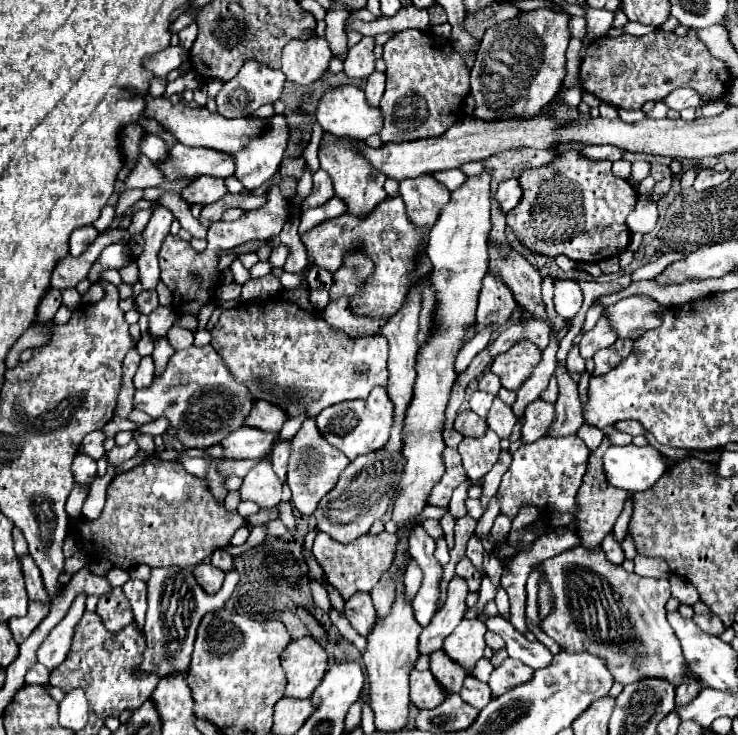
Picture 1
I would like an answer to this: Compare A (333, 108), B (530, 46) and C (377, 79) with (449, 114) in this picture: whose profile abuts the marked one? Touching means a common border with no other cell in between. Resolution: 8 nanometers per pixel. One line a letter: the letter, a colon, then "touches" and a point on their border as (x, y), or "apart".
A: touches (382, 119)
B: touches (469, 81)
C: touches (384, 89)

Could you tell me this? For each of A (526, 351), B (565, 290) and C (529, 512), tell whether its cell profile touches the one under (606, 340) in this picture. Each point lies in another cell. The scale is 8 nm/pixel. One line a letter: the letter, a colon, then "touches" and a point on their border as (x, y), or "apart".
A: apart
B: apart
C: apart

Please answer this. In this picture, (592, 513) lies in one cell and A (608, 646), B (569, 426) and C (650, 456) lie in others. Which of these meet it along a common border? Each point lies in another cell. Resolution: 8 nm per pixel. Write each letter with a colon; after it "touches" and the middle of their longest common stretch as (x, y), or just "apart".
A: touches (592, 546)
B: apart
C: touches (607, 477)

